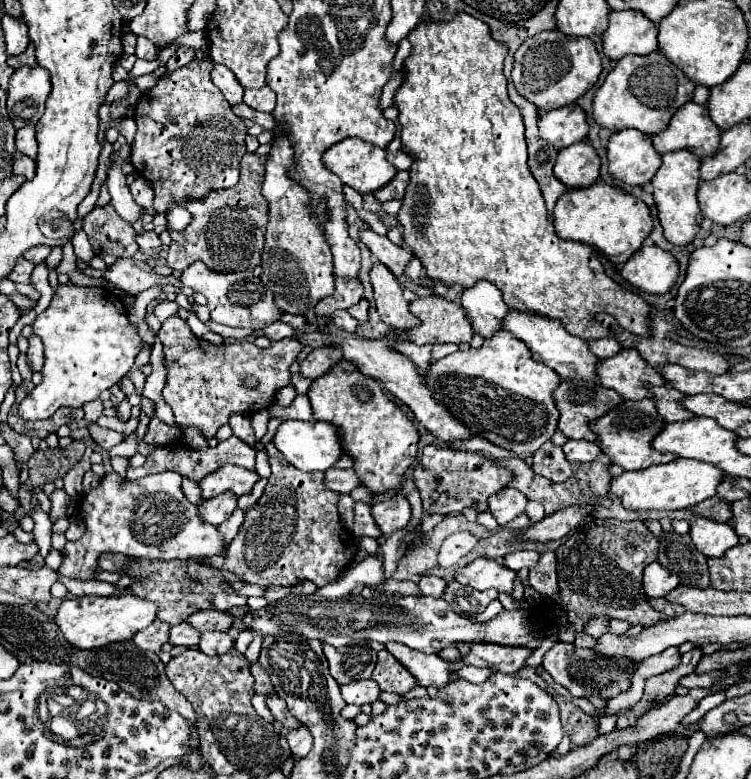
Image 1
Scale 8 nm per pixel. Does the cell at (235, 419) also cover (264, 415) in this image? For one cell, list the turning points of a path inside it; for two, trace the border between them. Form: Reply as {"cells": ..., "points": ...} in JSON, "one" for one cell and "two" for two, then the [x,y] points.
{"cells":"two","points":[[251,417],[251,423],[255,432],[255,437],[258,441]]}

